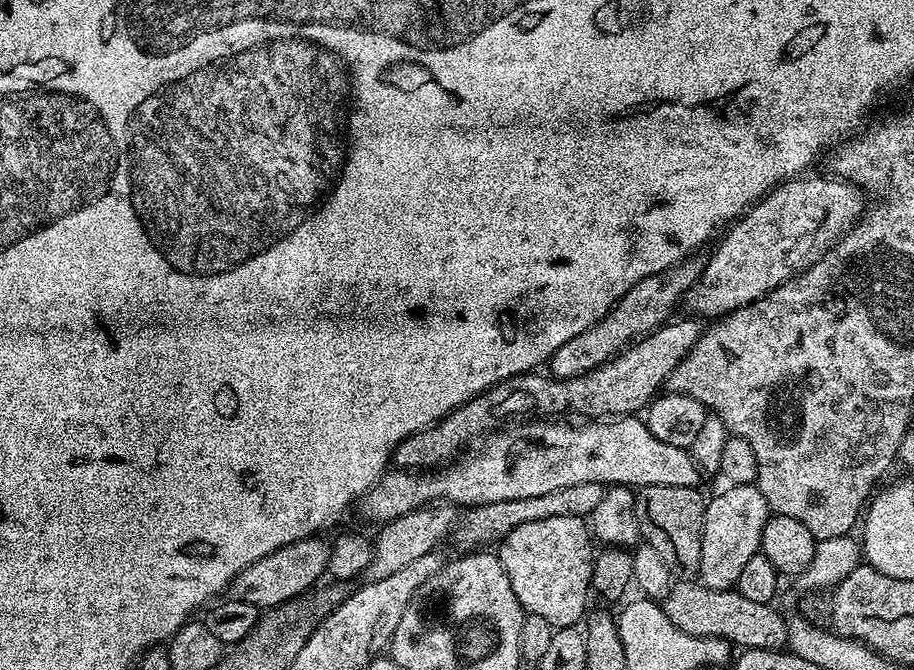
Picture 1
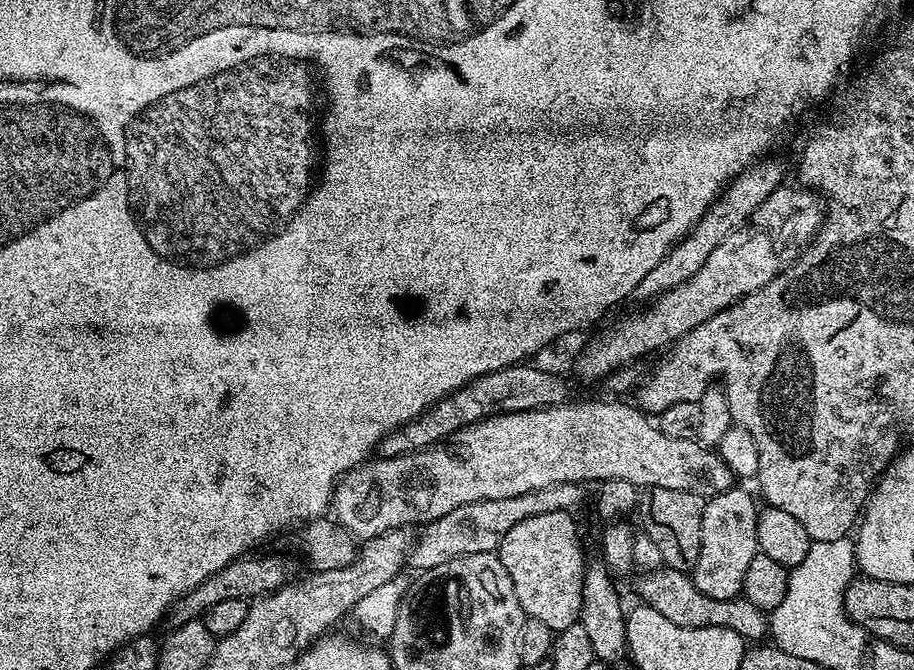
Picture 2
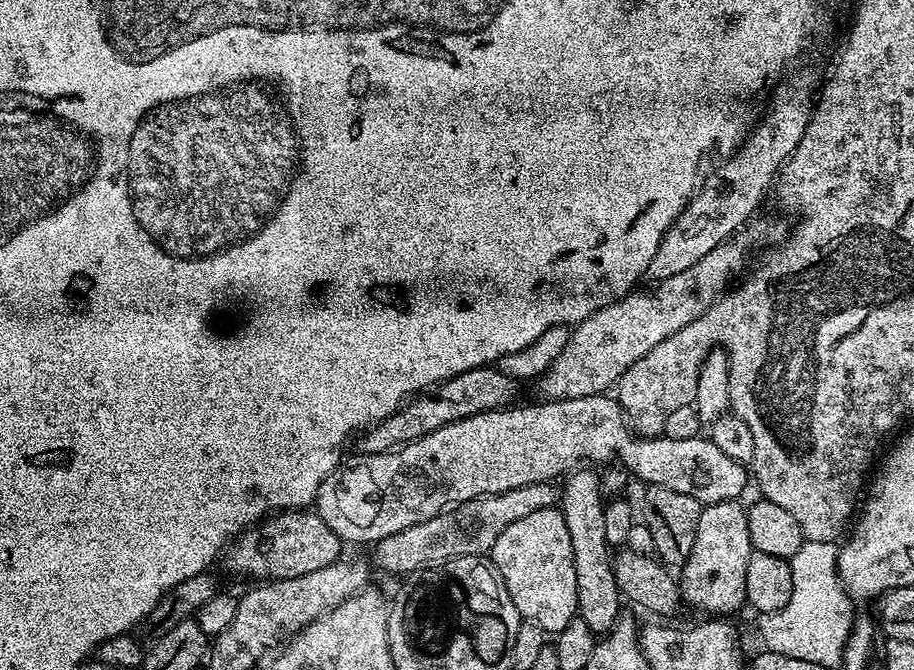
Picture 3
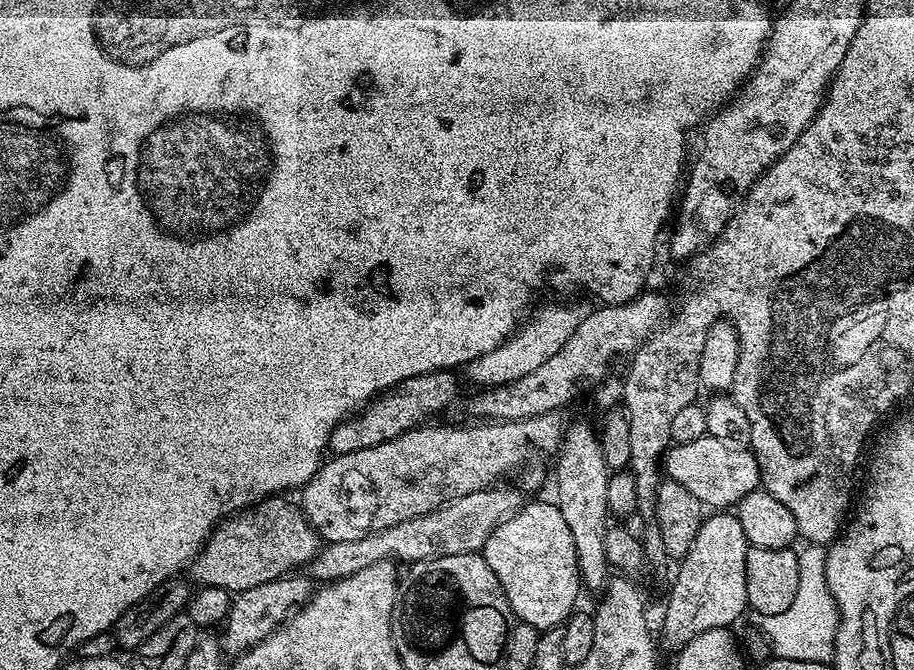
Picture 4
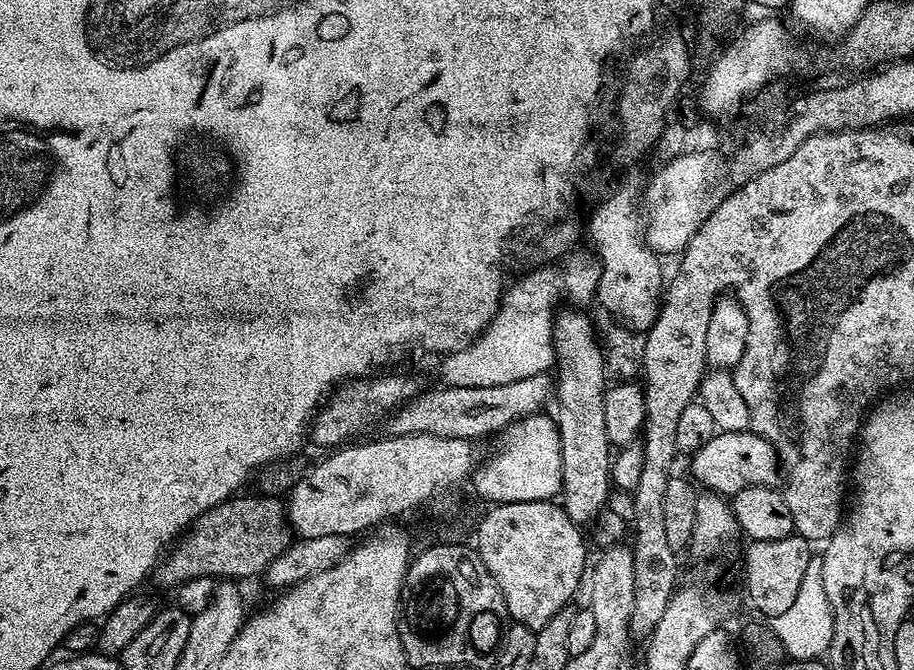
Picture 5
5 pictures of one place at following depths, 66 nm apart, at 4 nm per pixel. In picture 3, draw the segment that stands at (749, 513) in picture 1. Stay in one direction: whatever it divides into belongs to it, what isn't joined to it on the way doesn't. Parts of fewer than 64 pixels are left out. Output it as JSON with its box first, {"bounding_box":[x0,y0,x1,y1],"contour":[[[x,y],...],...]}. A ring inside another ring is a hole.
{"bounding_box":[678,499,754,618],"contour":[[[739,499],[726,502],[714,502],[703,505],[700,509],[698,530],[694,534],[694,550],[690,558],[678,572],[678,583],[683,603],[693,604],[698,611],[712,618],[724,618],[727,612],[736,612],[746,604],[746,566],[750,566],[750,558],[754,551],[750,542],[750,526],[748,525],[748,509]]]}

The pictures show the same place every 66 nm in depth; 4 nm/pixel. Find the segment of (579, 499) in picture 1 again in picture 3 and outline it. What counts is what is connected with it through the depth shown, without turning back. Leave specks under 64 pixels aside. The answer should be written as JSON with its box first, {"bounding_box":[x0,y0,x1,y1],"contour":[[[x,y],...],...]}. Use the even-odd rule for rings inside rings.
{"bounding_box":[374,482,558,574],"contour":[[[552,482],[518,486],[518,490],[486,494],[461,504],[453,504],[434,518],[418,522],[418,526],[406,526],[406,530],[398,530],[398,534],[377,540],[374,545],[376,560],[388,572],[411,574],[454,558],[487,557],[494,542],[498,542],[498,534],[502,534],[506,526],[518,522],[518,518],[526,518],[526,514],[534,514],[534,510],[554,508],[557,504],[558,488]]]}

